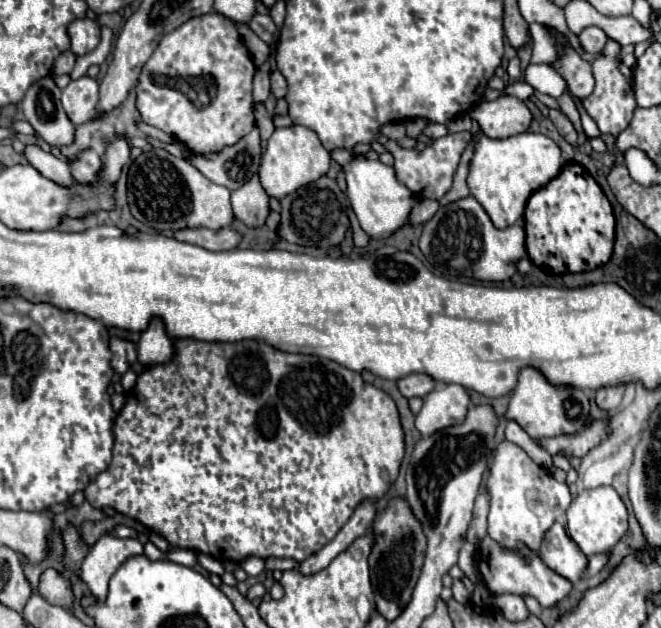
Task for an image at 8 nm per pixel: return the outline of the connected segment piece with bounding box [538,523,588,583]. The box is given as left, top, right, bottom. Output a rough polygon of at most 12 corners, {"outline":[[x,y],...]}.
{"outline":[[554,523],[540,545],[542,561],[578,581],[586,555]]}

